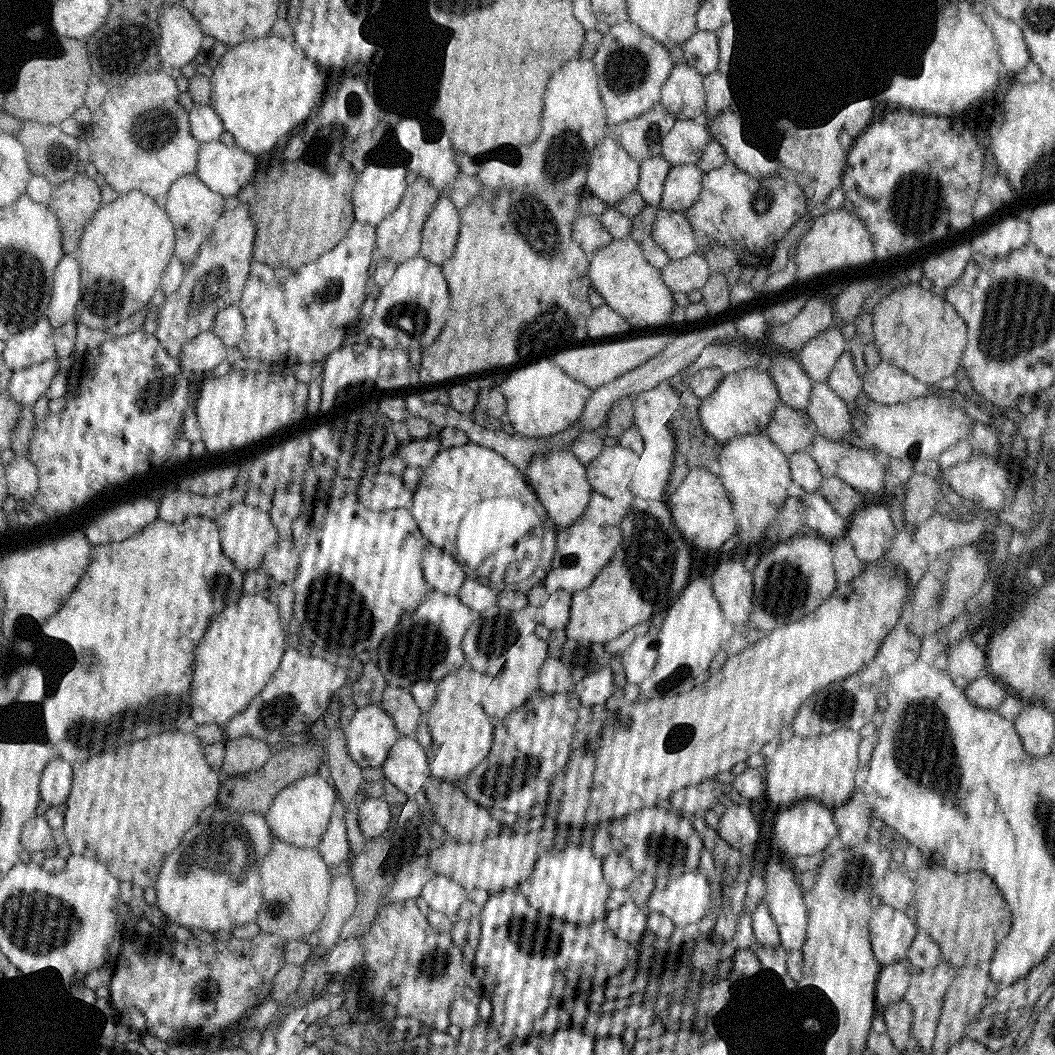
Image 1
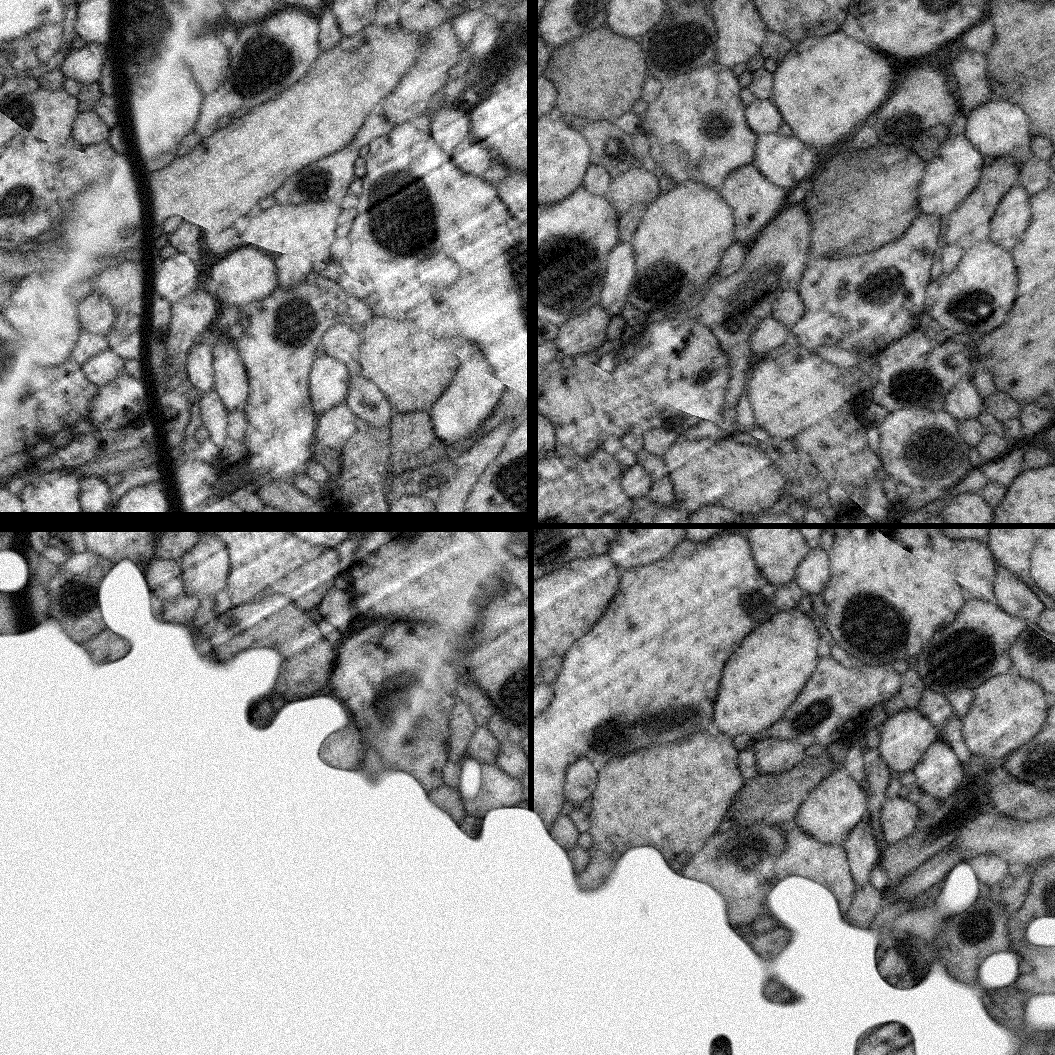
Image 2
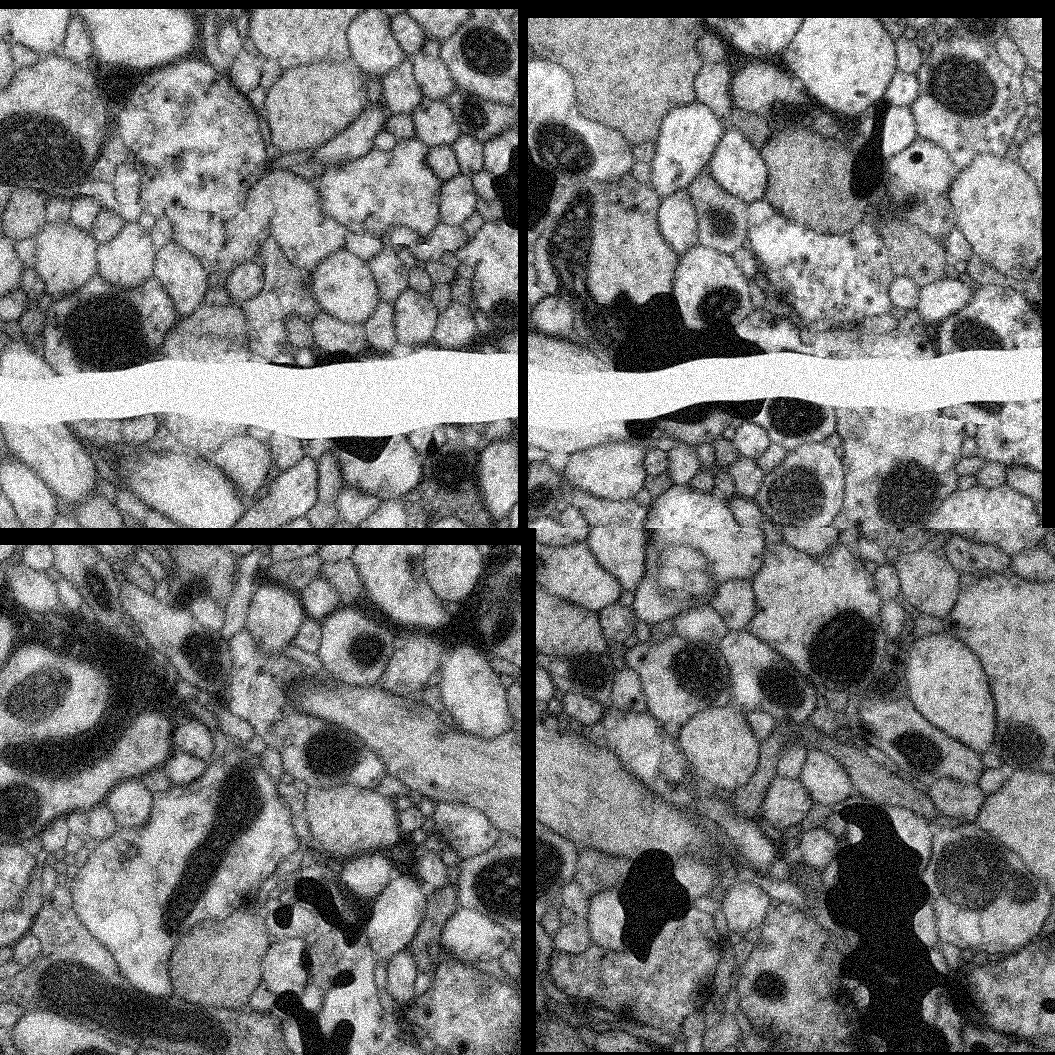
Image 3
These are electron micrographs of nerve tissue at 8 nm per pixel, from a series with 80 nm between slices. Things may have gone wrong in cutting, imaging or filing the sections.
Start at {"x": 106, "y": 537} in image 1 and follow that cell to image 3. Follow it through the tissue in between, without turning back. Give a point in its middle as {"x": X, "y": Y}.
{"x": 1035, "y": 564}

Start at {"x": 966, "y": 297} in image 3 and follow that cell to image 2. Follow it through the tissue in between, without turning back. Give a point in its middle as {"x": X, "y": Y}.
{"x": 768, "y": 333}

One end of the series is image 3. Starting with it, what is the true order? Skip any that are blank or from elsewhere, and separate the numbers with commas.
3, 1, 2

